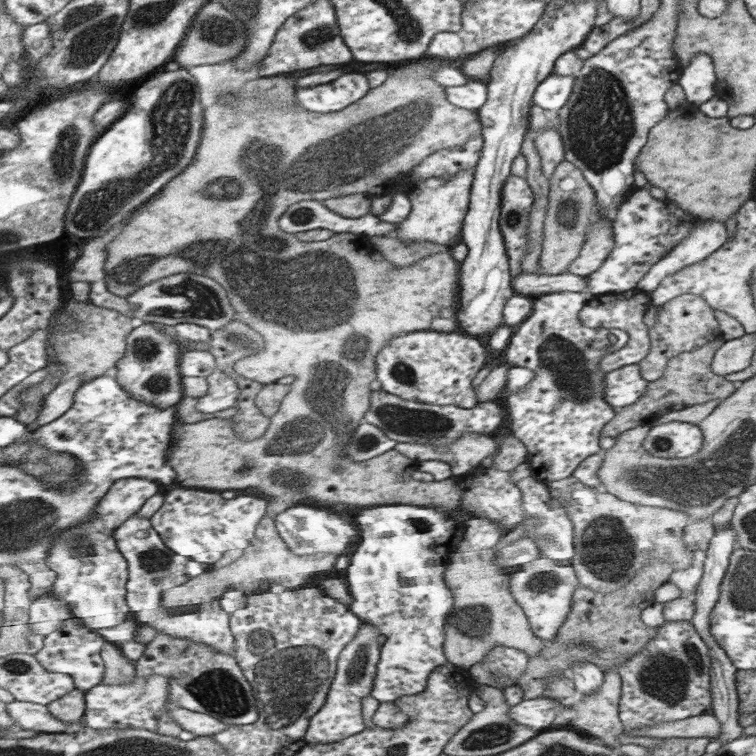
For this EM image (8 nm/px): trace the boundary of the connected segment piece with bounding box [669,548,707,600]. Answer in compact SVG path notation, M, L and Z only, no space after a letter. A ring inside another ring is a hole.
M695 548L691 566L683 572L673 572L673 576L669 578L669 584L679 588L679 598L687 598L687 600L697 598L701 578L705 576L705 558L707 558L707 552Z

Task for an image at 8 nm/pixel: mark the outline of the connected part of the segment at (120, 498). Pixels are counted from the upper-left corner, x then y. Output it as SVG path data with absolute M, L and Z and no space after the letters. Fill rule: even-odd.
M129 478L125 482L117 482L95 510L97 518L93 522L79 526L75 532L69 532L67 538L55 536L47 564L57 572L59 578L51 594L57 600L65 600L71 614L75 618L81 618L87 628L115 628L125 624L131 616L131 608L127 602L131 568L129 560L117 546L115 532L129 518L141 512L149 498L157 496L159 490L159 482L151 478Z

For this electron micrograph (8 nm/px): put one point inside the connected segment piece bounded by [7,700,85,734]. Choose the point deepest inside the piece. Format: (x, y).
(26, 716)

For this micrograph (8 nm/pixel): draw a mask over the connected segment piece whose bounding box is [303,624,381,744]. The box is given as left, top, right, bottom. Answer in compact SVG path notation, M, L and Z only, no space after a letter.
M361 624L357 638L353 638L353 642L345 646L345 652L337 660L337 674L329 684L325 706L321 706L321 710L307 722L309 726L305 730L305 742L339 742L363 732L361 698L371 696L369 692L373 692L371 684L375 684L377 662L381 660L381 644L377 638L381 638L381 634L373 624Z

